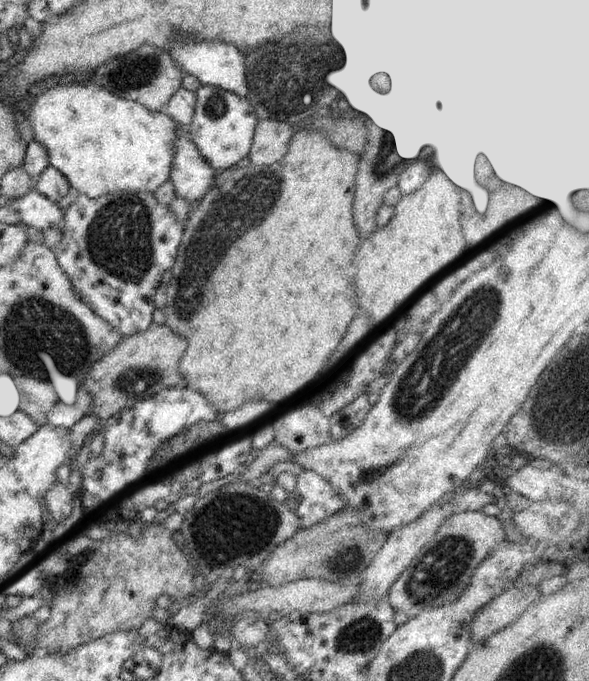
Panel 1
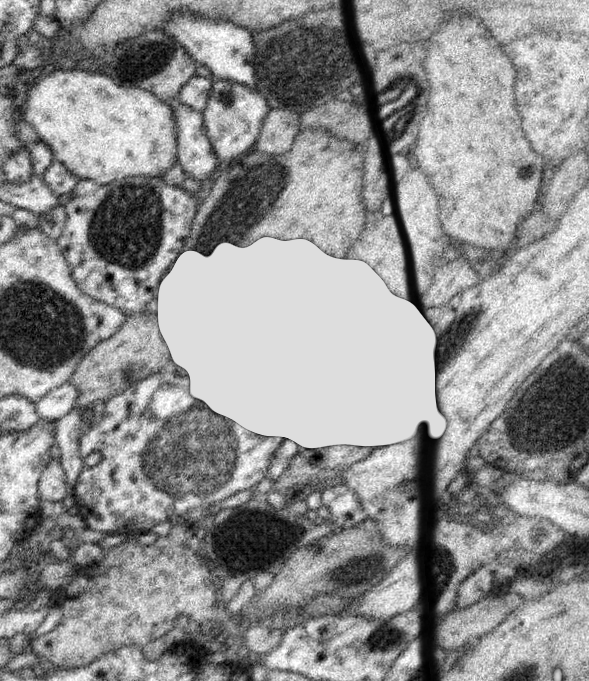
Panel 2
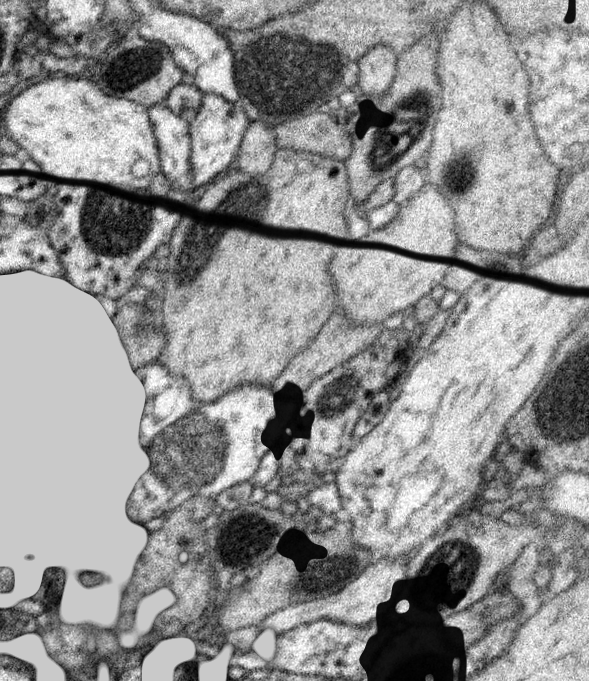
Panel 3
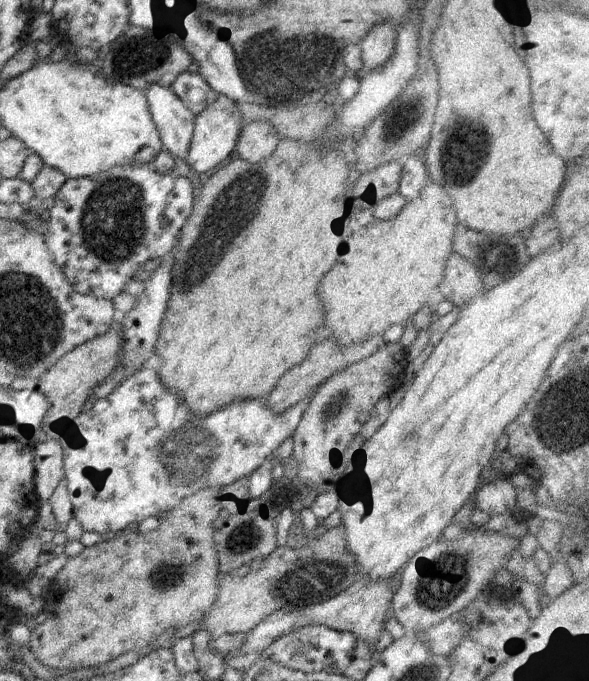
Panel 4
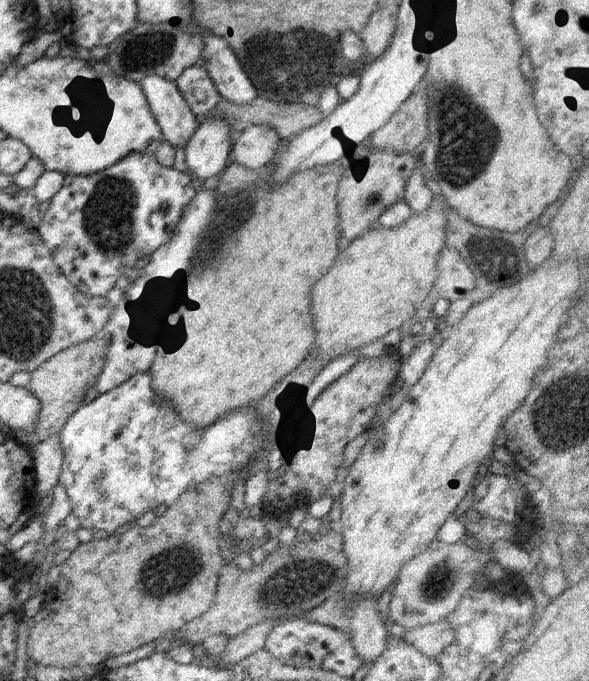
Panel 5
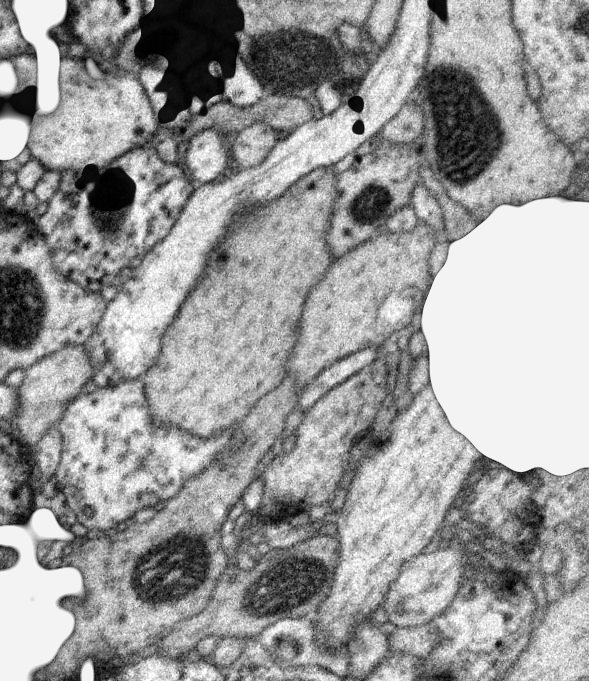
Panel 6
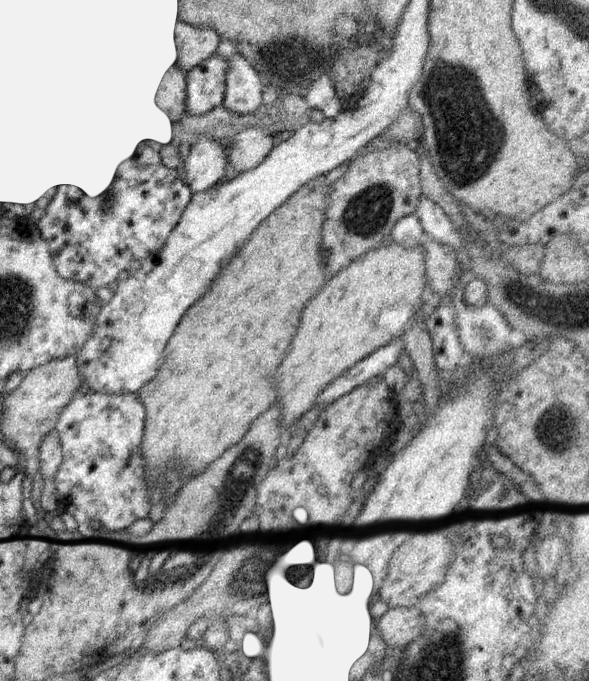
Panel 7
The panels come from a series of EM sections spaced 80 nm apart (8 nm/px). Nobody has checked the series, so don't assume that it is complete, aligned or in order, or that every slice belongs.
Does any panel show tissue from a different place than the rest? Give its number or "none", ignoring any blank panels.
none

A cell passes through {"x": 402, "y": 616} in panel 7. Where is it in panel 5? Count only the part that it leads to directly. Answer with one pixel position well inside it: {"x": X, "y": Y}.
{"x": 431, "y": 641}

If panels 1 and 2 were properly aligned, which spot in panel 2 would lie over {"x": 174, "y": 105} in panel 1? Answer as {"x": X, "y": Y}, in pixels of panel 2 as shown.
{"x": 183, "y": 95}

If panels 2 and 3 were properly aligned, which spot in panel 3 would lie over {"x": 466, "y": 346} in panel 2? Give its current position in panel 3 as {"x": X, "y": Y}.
{"x": 492, "y": 330}

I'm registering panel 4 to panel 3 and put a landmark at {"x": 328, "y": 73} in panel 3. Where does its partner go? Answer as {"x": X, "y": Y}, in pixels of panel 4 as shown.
{"x": 330, "y": 62}

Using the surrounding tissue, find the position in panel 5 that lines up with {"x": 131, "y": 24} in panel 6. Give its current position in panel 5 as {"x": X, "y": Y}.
{"x": 131, "y": 24}

